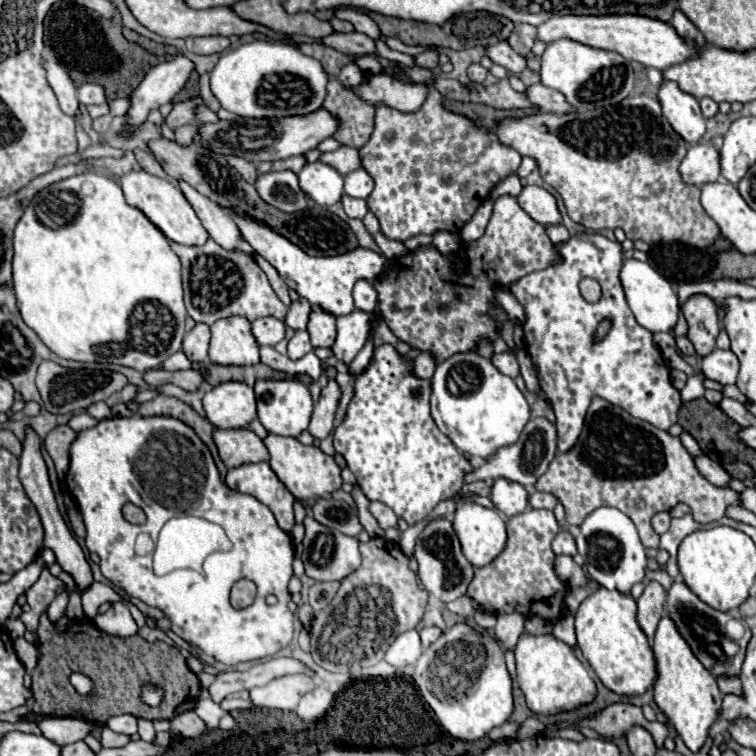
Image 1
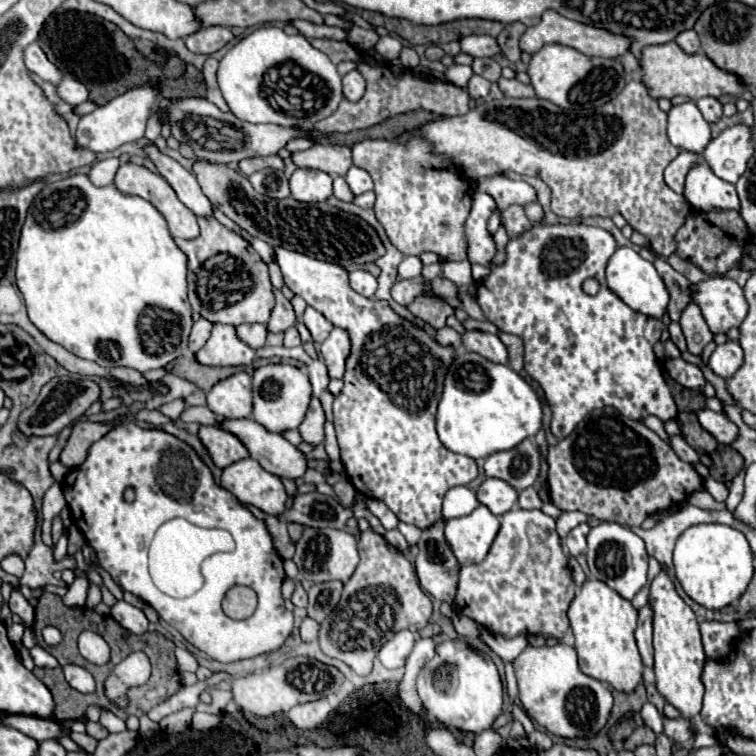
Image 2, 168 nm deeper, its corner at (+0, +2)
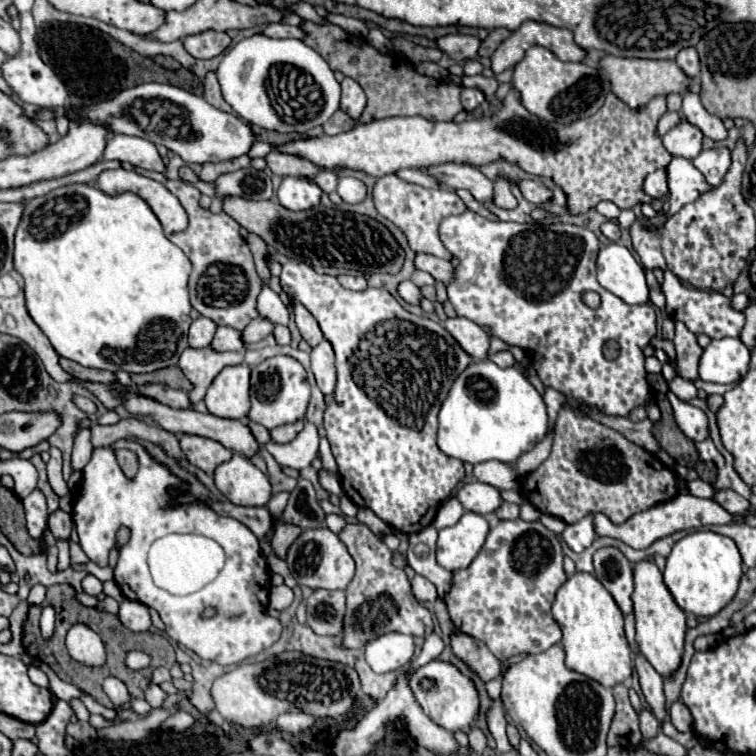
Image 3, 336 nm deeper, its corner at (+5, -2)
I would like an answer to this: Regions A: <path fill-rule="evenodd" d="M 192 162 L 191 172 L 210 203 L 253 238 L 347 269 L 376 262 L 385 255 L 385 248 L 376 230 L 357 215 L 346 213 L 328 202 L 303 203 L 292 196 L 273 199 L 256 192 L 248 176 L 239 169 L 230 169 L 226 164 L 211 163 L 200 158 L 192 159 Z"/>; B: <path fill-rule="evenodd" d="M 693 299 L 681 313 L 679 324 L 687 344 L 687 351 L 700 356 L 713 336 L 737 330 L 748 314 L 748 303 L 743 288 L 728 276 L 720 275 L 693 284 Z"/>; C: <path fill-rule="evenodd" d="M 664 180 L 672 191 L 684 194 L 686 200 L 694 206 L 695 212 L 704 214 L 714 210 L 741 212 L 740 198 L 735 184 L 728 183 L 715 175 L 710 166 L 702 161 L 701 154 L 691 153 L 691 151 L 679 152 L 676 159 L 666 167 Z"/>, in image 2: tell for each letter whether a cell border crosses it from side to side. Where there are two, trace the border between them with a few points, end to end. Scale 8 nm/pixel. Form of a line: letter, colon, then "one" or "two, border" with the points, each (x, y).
A: one
B: two, border (692, 302), (701, 310), (701, 314), (712, 336)
C: two, border (701, 161), (685, 175), (682, 188), (683, 193)

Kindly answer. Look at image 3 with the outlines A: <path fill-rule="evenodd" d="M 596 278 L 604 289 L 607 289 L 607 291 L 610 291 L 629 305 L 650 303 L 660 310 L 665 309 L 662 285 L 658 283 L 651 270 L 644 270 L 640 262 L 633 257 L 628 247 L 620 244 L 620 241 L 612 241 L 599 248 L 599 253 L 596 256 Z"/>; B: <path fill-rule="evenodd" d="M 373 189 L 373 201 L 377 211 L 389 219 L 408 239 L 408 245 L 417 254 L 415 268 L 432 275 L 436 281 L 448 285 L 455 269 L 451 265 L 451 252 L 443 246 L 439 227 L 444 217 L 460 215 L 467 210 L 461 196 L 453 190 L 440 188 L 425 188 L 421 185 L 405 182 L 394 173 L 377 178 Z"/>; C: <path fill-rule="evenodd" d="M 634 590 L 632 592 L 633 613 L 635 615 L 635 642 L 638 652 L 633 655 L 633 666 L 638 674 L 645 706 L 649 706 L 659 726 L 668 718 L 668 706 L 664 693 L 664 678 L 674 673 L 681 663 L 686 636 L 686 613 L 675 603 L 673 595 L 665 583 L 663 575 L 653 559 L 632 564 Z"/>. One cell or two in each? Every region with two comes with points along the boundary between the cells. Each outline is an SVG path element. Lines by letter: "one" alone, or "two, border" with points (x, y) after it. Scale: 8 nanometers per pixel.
A: two, border (645, 270), (644, 276), (650, 302)
B: two, border (417, 254), (419, 252), (434, 254), (449, 261)
C: two, border (638, 652), (651, 665), (664, 677)

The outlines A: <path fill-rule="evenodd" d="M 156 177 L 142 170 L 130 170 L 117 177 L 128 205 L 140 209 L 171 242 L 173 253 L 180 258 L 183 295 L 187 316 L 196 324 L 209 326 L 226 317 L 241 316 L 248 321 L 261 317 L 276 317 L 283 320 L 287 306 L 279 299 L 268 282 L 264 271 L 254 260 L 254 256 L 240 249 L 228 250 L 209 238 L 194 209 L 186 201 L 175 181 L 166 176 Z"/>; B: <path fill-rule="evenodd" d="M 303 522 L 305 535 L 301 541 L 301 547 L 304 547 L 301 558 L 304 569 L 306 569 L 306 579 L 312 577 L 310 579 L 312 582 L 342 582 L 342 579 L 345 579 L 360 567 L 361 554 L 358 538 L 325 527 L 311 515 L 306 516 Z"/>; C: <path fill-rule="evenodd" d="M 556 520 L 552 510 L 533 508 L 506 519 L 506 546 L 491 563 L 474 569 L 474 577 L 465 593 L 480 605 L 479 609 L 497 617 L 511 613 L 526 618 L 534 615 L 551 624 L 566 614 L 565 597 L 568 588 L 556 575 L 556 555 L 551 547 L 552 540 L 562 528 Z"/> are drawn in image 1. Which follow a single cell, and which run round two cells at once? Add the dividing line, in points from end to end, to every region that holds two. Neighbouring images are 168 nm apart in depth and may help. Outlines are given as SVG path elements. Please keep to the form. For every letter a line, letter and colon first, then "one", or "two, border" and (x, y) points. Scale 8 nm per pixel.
A: two, border (209, 238), (199, 245), (171, 242)
B: one
C: one

